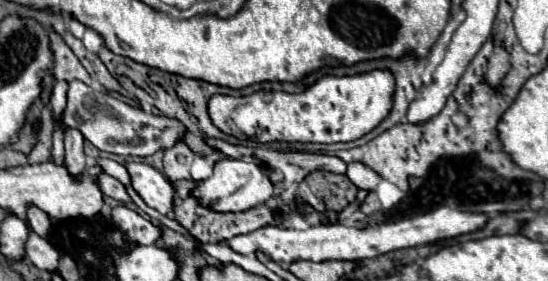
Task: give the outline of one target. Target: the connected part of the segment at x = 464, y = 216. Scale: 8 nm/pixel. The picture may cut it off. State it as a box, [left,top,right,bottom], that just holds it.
[225,206,487,264]

